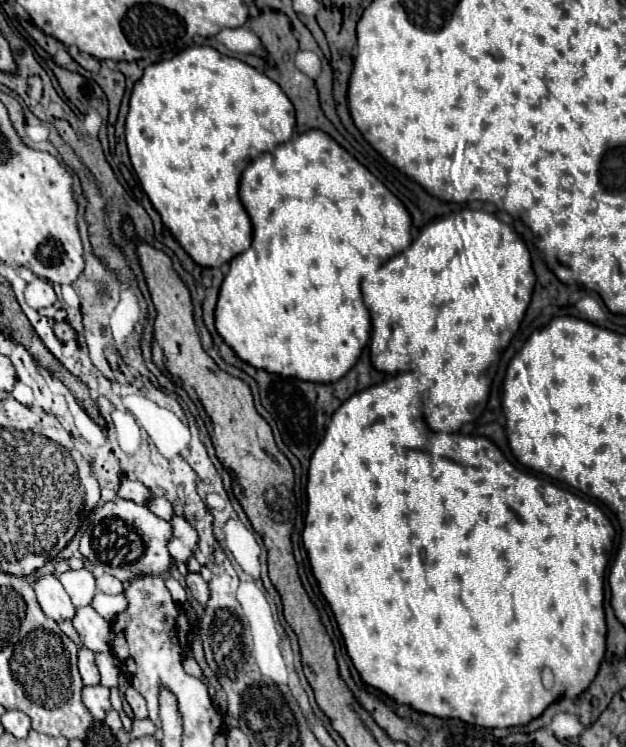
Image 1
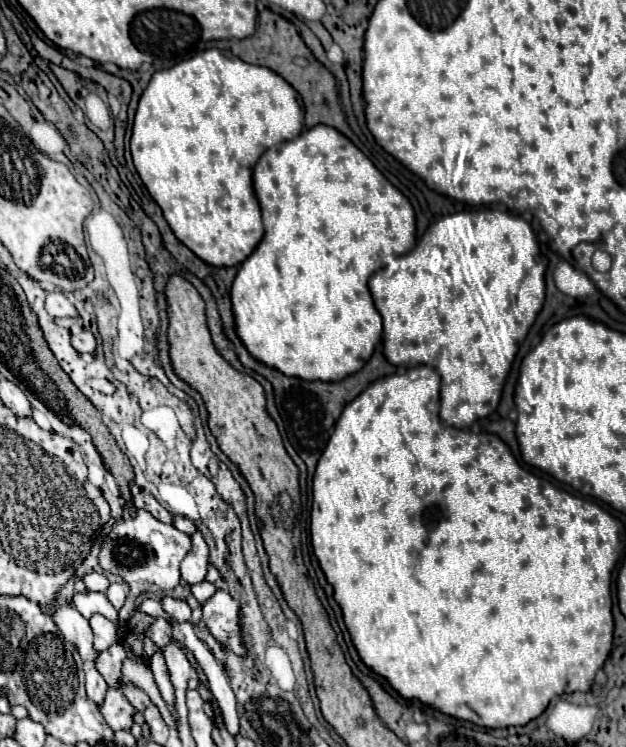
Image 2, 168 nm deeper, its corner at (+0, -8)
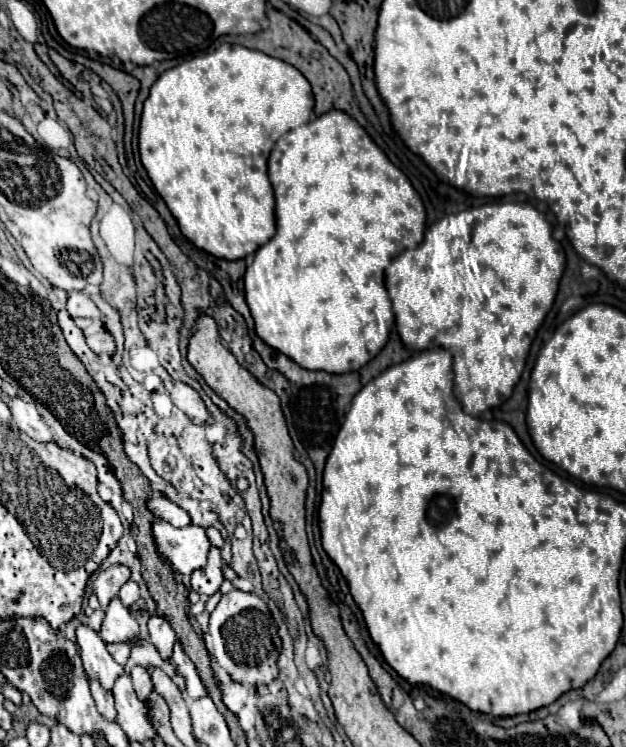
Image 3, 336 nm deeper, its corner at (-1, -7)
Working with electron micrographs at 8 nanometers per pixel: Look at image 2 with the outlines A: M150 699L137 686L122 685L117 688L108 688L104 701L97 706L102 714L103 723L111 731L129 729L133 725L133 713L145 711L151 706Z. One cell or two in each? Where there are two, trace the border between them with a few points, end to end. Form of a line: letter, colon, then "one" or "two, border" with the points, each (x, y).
A: two, border (117, 687), (125, 698), (137, 710)

